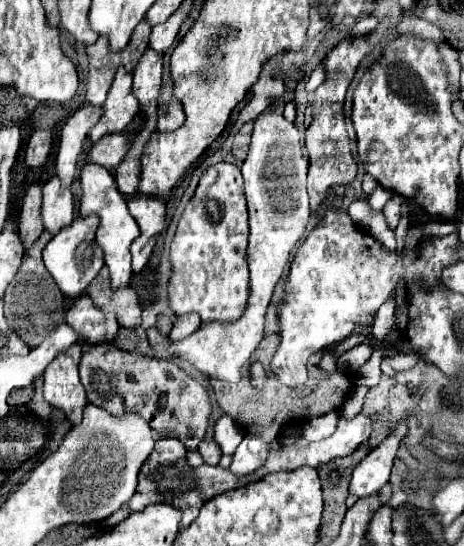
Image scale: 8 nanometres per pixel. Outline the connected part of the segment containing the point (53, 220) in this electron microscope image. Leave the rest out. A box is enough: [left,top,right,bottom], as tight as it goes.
[41,177,75,235]

